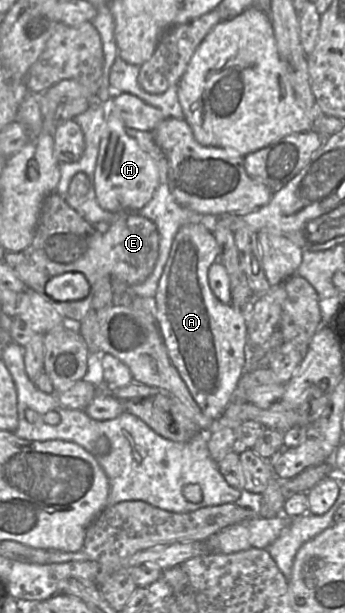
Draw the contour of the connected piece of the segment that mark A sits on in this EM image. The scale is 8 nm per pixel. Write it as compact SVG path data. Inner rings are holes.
M197 223L182 226L174 237L154 295L157 306L156 318L171 364L202 413L212 420L217 419L229 405L245 373L249 352L245 312L236 309L230 303L221 302L209 285L208 271L211 265L218 260L218 255L219 247L208 224Z

